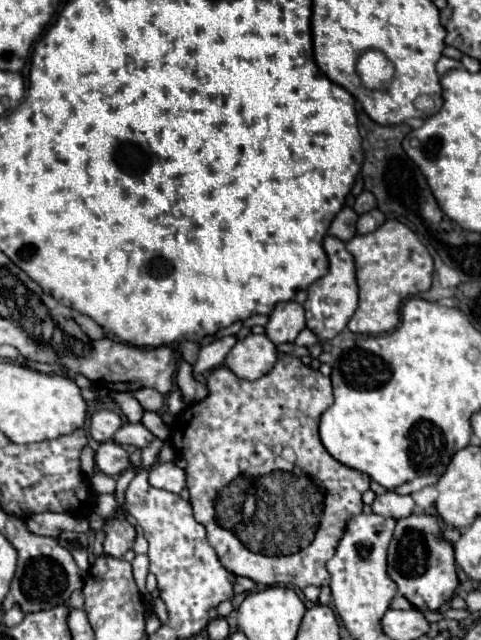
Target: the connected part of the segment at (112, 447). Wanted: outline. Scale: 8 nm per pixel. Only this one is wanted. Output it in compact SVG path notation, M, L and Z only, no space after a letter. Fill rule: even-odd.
M106 441L106 443L100 443L98 455L94 455L94 461L98 465L98 469L106 475L120 475L124 473L128 467L130 467L130 457L128 457L128 451L124 447L120 447L118 443L114 441Z

